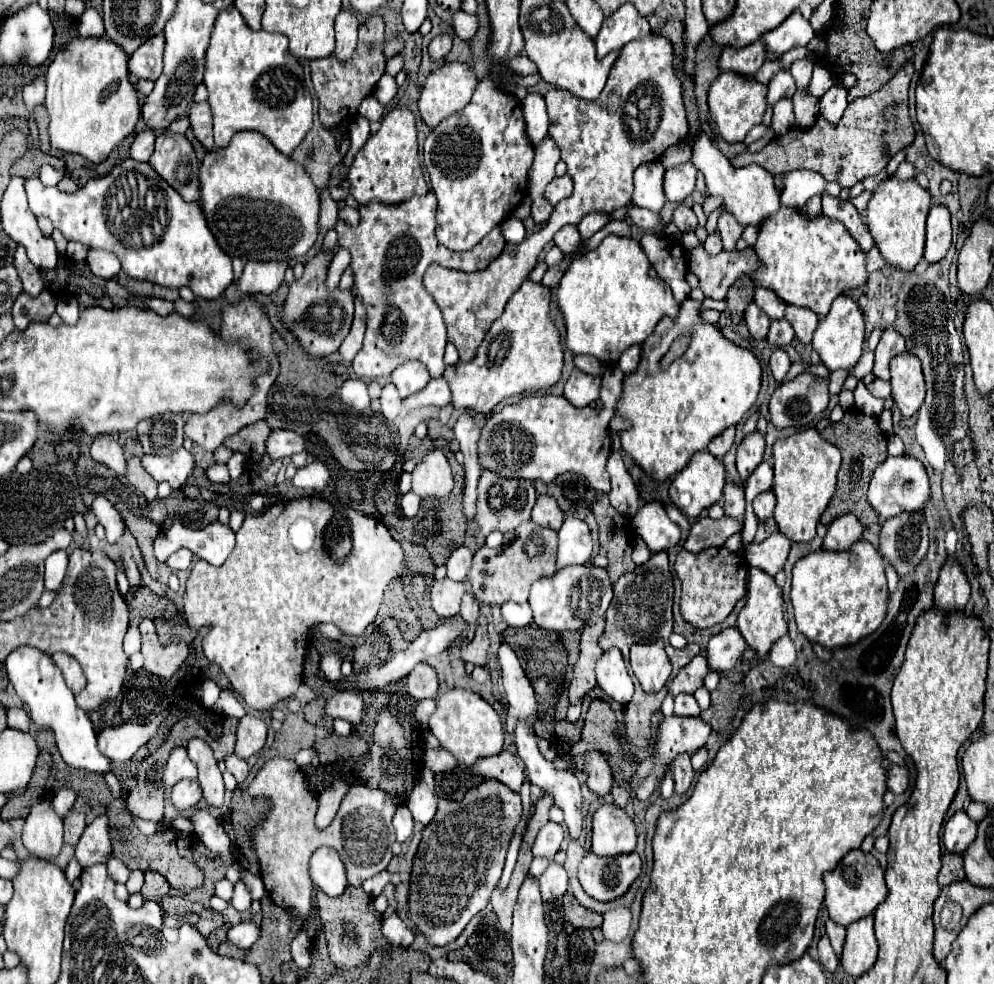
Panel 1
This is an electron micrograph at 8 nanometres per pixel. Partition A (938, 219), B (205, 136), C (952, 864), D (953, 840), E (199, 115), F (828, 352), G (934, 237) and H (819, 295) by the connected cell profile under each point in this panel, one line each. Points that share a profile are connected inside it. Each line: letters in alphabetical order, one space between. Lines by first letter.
A G
B E
C
D
F
H

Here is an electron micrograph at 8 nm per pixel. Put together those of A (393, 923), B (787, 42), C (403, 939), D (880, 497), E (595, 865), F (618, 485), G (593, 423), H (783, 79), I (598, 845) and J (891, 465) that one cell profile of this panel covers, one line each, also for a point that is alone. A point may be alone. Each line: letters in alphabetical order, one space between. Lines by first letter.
A C
B
D J
E
F
G
H
I

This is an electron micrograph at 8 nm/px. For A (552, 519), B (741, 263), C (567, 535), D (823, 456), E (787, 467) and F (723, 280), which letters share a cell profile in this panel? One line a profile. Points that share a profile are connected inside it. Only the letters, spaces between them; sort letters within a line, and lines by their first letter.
A
B F
C
D E

